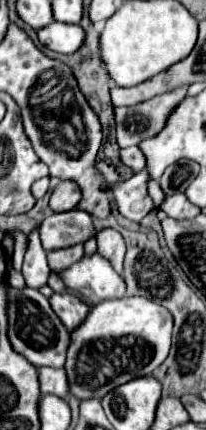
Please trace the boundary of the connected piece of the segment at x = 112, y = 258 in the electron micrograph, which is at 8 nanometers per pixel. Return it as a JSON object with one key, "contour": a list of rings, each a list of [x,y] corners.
{"contour":[[[103,229],[97,233],[97,245],[101,257],[105,257],[117,273],[123,273],[123,257],[125,257],[125,243],[123,237],[115,229]]]}

